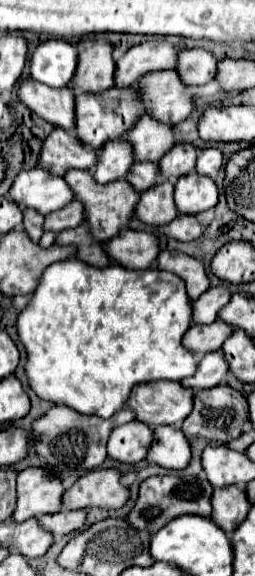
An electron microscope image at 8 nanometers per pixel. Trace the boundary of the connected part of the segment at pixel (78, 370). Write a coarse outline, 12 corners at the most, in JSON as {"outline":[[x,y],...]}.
{"outline":[[52,263],[18,337],[40,399],[102,419],[196,355],[184,281]]}

